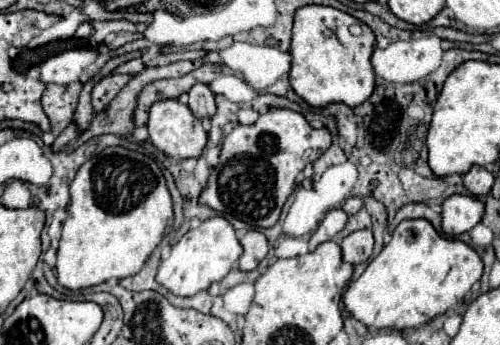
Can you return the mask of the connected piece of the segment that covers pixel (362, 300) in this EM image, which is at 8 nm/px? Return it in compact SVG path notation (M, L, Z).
M405 219L393 231L391 241L383 247L383 251L367 265L363 275L349 283L343 293L345 309L375 329L407 329L429 323L433 317L445 313L449 307L455 307L463 297L471 291L473 283L481 279L483 259L479 253L459 239L447 239L435 231L435 227L427 219Z

